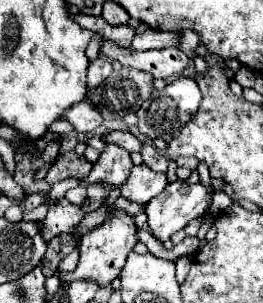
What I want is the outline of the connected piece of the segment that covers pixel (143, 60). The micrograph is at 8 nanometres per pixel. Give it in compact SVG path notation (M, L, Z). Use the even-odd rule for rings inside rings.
M105 40L101 54L119 60L127 68L137 68L153 78L169 78L175 74L181 74L185 66L189 64L187 56L179 48L163 48L163 50L147 50L147 52L135 52L131 48L119 48L117 44Z

